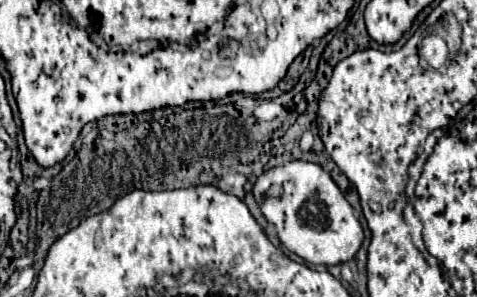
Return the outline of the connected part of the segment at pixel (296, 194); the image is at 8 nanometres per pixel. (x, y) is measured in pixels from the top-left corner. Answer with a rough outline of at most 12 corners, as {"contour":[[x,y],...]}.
{"contour":[[320,164],[264,172],[254,198],[310,264],[350,262],[354,208]]}

